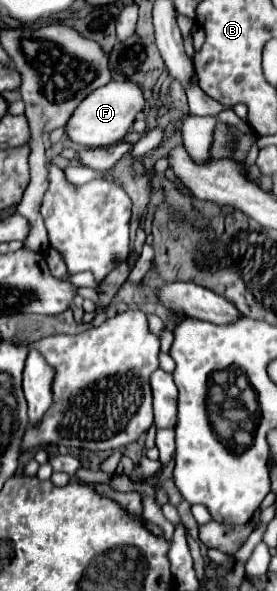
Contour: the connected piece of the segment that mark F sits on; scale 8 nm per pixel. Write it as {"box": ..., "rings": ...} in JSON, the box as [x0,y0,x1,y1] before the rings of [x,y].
{"box":[66,81,144,147],"rings":[[[110,81],[108,85],[92,91],[88,99],[84,99],[76,111],[70,115],[66,123],[66,135],[70,141],[84,145],[84,147],[108,147],[124,139],[130,125],[134,123],[134,117],[138,111],[142,111],[144,99],[140,87],[134,83],[124,81]]]}

